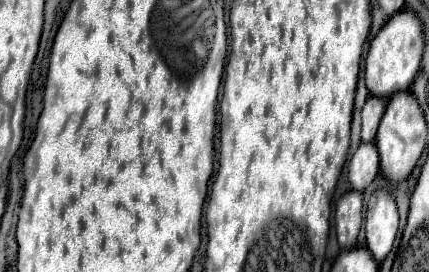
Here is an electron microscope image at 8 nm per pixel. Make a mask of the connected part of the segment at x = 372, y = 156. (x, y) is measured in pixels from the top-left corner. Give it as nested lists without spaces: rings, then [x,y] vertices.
[[[361,143],[349,161],[349,181],[353,189],[363,193],[363,189],[377,177],[377,173],[379,173],[379,153],[375,143]]]

